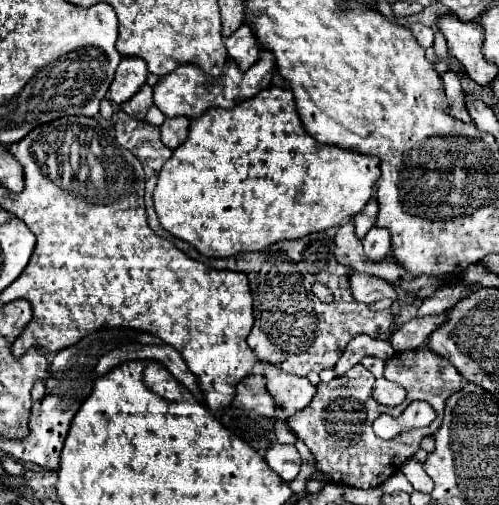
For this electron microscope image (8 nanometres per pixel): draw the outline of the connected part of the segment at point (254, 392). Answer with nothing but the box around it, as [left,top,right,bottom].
[233,374,275,418]

